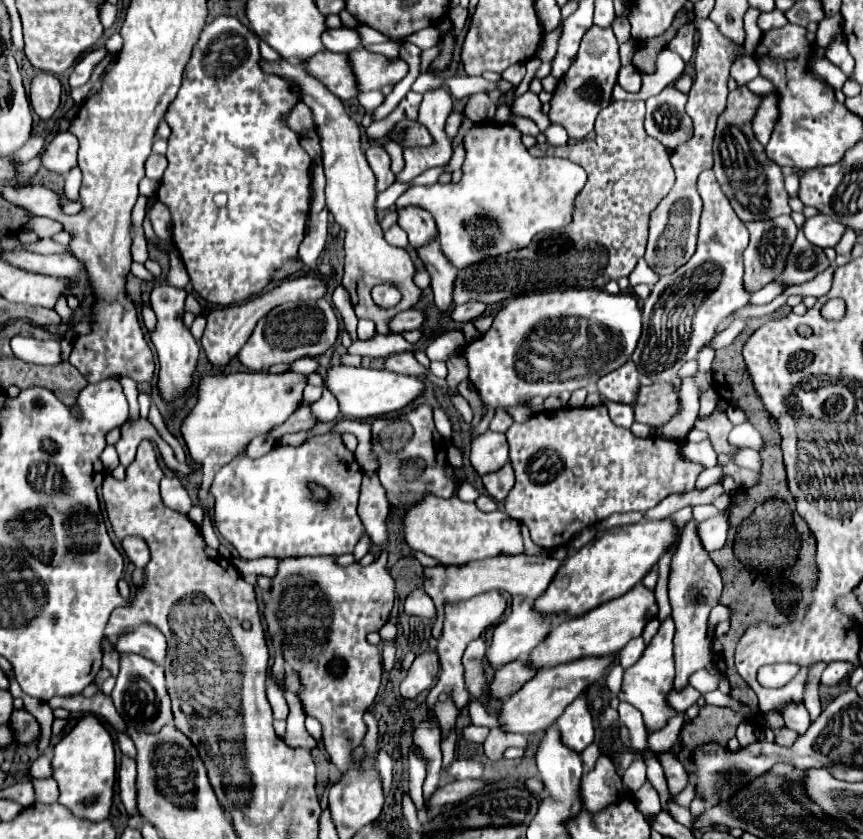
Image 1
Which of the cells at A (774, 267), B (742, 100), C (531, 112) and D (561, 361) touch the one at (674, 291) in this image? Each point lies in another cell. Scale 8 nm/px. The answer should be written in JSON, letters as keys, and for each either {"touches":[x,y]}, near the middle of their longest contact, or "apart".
{"A":{"touches":[743,271]},"B":{"touches":[726,197]},"C":"apart","D":{"touches":[641,330]}}

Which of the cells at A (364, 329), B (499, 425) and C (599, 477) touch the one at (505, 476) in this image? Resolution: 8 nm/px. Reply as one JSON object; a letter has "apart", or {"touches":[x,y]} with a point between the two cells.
{"A":"apart","B":"apart","C":{"touches":[514,482]}}

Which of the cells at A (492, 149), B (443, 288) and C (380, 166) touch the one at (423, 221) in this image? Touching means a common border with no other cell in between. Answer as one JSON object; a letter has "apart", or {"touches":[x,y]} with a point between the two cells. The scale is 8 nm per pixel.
{"A":{"touches":[426,211]},"B":{"touches":[427,244]},"C":"apart"}

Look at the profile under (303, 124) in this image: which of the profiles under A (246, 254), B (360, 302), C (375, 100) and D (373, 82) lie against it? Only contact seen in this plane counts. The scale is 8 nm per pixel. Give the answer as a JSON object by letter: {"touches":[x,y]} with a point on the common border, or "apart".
{"A":{"touches":[285,123]},"B":{"touches":[310,111]},"C":"apart","D":"apart"}

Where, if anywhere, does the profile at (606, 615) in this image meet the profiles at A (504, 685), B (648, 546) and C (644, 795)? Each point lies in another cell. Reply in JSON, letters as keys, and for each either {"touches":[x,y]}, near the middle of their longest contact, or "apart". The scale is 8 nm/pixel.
{"A":{"touches":[530,664]},"B":{"touches":[603,603]},"C":"apart"}

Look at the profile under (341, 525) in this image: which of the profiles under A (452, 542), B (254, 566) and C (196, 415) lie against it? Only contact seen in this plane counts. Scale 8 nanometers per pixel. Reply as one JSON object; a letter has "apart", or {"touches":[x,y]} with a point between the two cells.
{"A":"apart","B":{"touches":[260,557]},"C":{"touches":[228,462]}}

